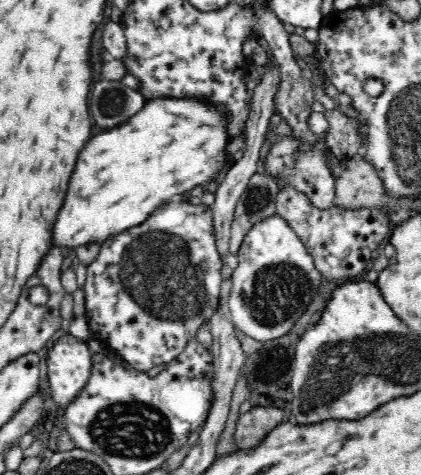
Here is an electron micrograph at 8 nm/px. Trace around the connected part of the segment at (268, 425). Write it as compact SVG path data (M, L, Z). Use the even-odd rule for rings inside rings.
M252 405L236 423L235 441L238 450L255 449L284 419L284 409L279 406Z

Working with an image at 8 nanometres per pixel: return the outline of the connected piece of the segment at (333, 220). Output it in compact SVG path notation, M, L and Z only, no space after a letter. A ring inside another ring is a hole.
M288 187L278 194L275 215L288 222L313 259L314 266L328 280L350 281L364 274L390 230L386 221L387 214L379 209L347 211L339 211L336 207L316 209L306 194Z

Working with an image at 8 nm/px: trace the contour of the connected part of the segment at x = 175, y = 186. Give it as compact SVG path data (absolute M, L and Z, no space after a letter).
M163 98L148 101L142 110L128 118L122 126L90 138L76 160L76 170L70 176L64 204L52 226L54 248L66 247L75 251L79 247L103 243L115 234L139 226L159 207L190 191L196 184L207 187L210 180L226 163L224 146L228 144L224 131L226 115L218 107L196 99Z

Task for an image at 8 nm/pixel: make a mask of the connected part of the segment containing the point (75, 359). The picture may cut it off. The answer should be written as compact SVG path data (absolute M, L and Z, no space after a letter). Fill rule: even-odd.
M70 334L59 337L48 348L44 358L47 370L47 378L51 385L50 392L56 404L66 406L76 398L76 394L84 388L88 376L90 376L90 368L92 368L92 355L88 349L87 341L77 339Z

